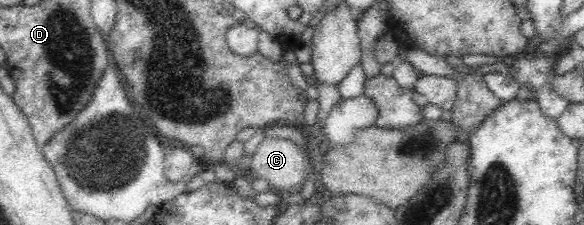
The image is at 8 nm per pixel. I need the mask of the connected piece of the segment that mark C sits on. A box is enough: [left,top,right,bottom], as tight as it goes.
[250,137,307,196]

